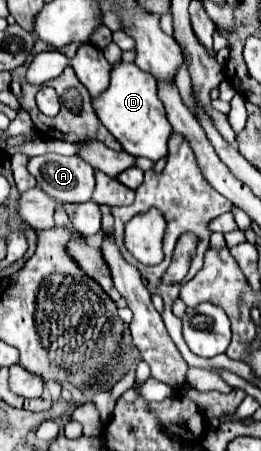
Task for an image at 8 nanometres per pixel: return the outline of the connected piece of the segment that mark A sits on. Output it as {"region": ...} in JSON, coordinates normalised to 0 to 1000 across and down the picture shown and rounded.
{"region":[[[169,341],[107,355],[107,381],[138,395],[146,412],[199,439],[230,448],[337,448],[360,426],[360,373],[307,346],[230,346]]]}

